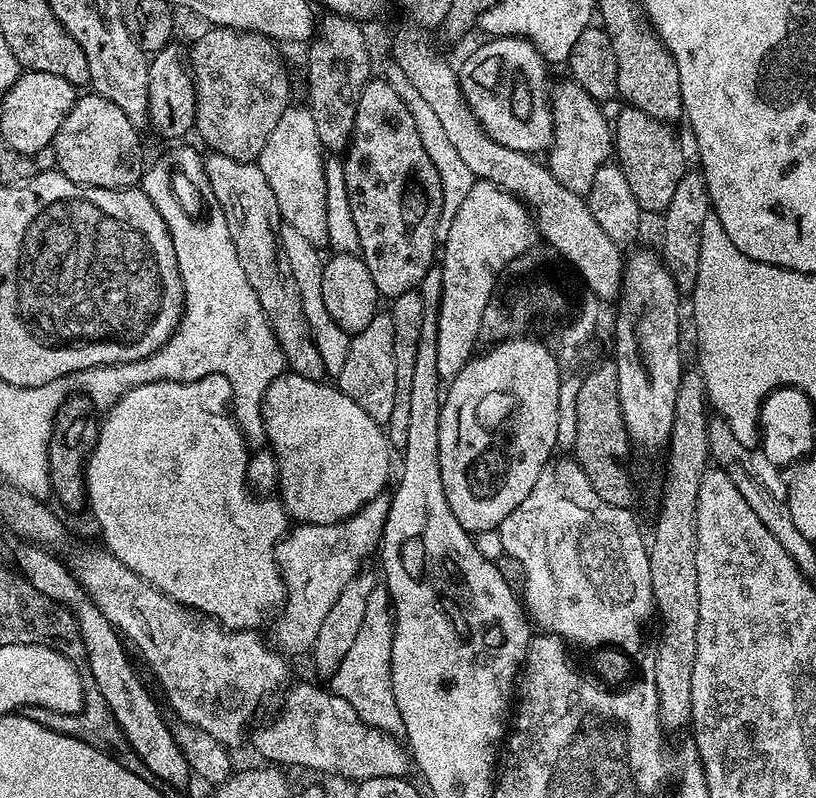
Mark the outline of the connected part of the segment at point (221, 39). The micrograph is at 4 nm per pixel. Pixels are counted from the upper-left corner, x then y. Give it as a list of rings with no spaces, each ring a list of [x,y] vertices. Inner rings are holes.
[[[239,28],[207,29],[190,48],[190,71],[196,91],[195,135],[204,139],[205,149],[226,154],[238,162],[256,162],[262,154],[266,140],[274,131],[274,126],[290,105],[288,99],[288,74],[280,61],[280,52],[267,36],[257,32],[241,32]]]

